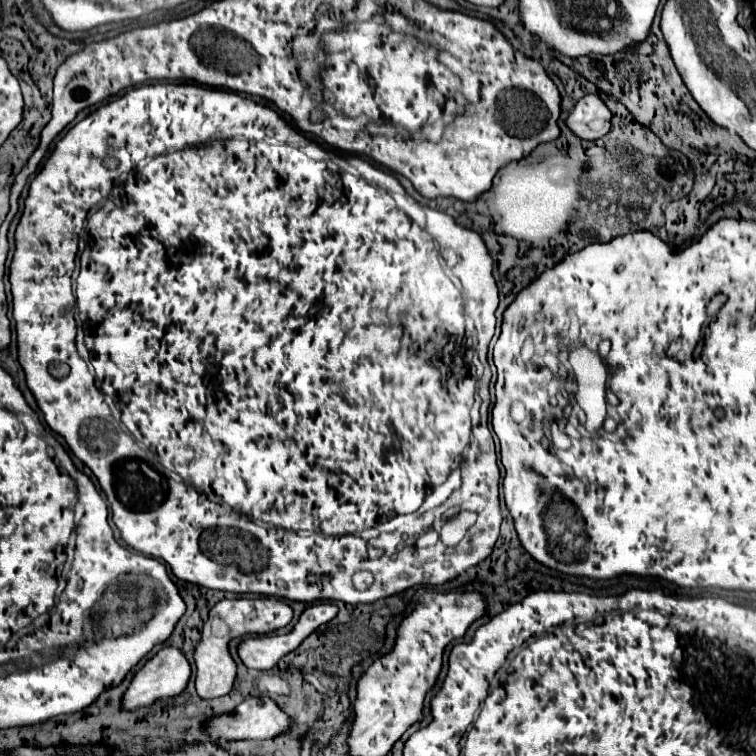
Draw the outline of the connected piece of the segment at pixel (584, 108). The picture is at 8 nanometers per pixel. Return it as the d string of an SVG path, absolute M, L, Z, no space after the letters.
M586 94L570 112L566 124L582 140L598 140L610 130L610 110L598 94Z

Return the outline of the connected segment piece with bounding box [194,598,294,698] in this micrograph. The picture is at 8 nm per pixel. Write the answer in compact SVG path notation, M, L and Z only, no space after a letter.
M234 598L220 600L212 610L210 618L204 624L202 640L196 646L194 662L196 662L196 690L202 698L220 698L228 694L236 680L236 662L230 656L228 644L236 636L246 634L270 634L292 622L292 608L280 598Z

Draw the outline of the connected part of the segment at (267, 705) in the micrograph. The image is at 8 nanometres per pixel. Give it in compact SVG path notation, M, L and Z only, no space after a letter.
M268 696L246 698L234 712L208 722L208 732L222 740L266 740L288 734L294 720Z

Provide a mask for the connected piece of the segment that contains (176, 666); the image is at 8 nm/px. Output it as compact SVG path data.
M164 646L162 650L158 650L134 676L130 688L126 690L124 694L124 702L122 706L132 710L132 708L138 708L138 706L148 706L152 704L154 700L160 700L160 698L168 698L168 696L178 696L186 686L188 686L188 680L190 680L190 674L192 674L192 666L188 662L188 658L184 656L184 652L176 646Z

